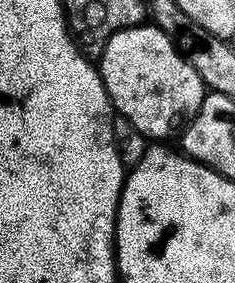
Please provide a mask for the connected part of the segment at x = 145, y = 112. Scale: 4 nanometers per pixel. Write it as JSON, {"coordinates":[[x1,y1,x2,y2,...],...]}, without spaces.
{"coordinates":[[145,22,139,24,137,28,124,28,121,30,121,32,116,32,108,41,105,42,104,47,100,50,98,71,100,77,102,78,102,82,104,83,104,89,108,95,108,101,111,102,113,109,115,109,119,115,121,112,121,114,124,115,130,123,132,123,132,128,134,131,141,132,141,134,144,136,153,136,153,138,156,139,153,141,156,142,163,141,160,140,163,138,163,136,170,135,175,128,177,128,177,130,183,129,185,125,187,125,188,121,193,120,198,114,198,110,202,106,202,102,204,101,206,95,206,87,202,78,191,64,189,57,185,55,184,52,183,54,180,53,178,49,180,48,174,43,173,37,169,36,167,32,157,28,152,22]]}

